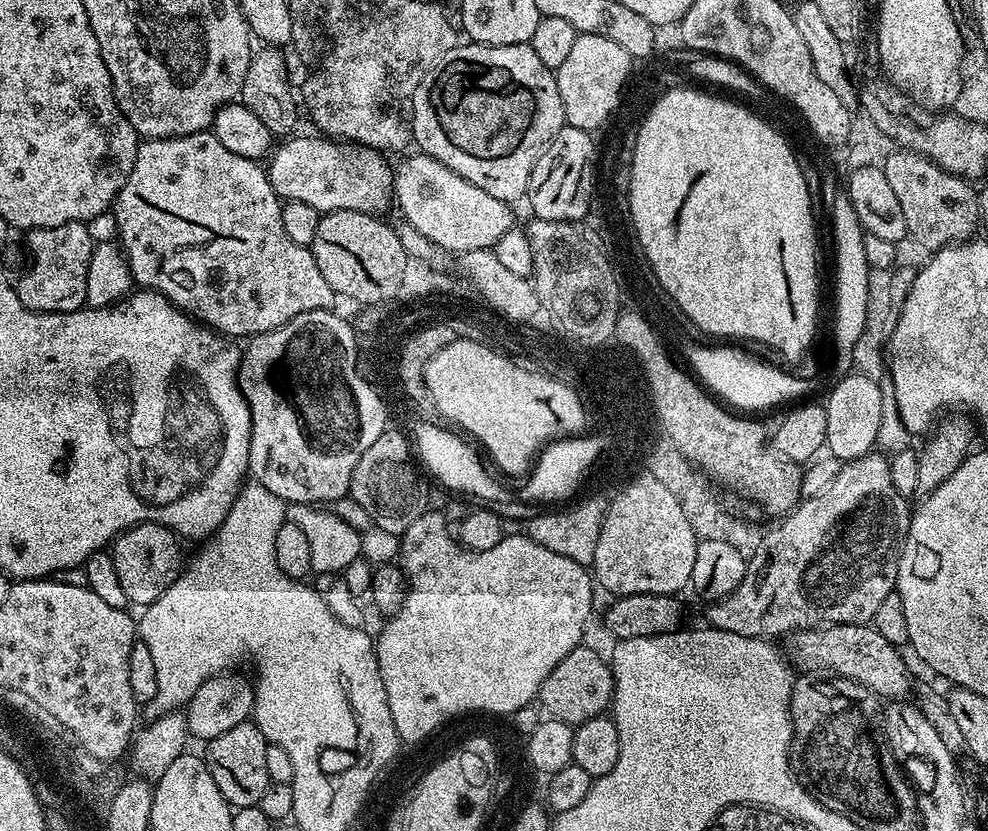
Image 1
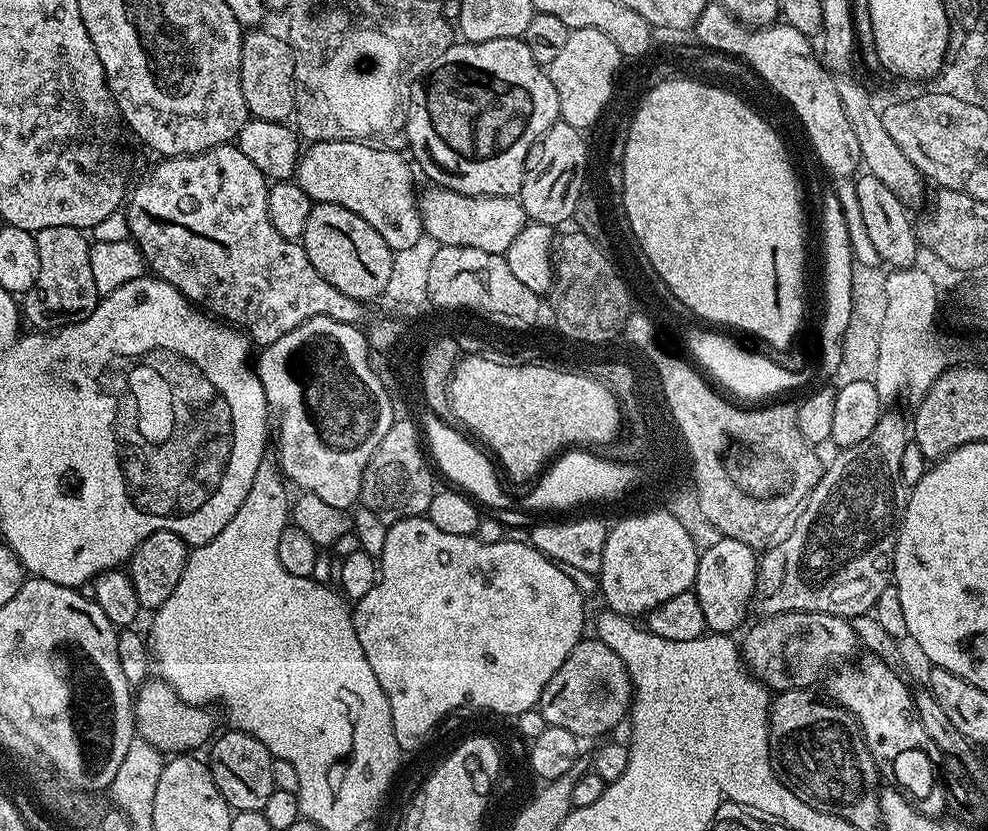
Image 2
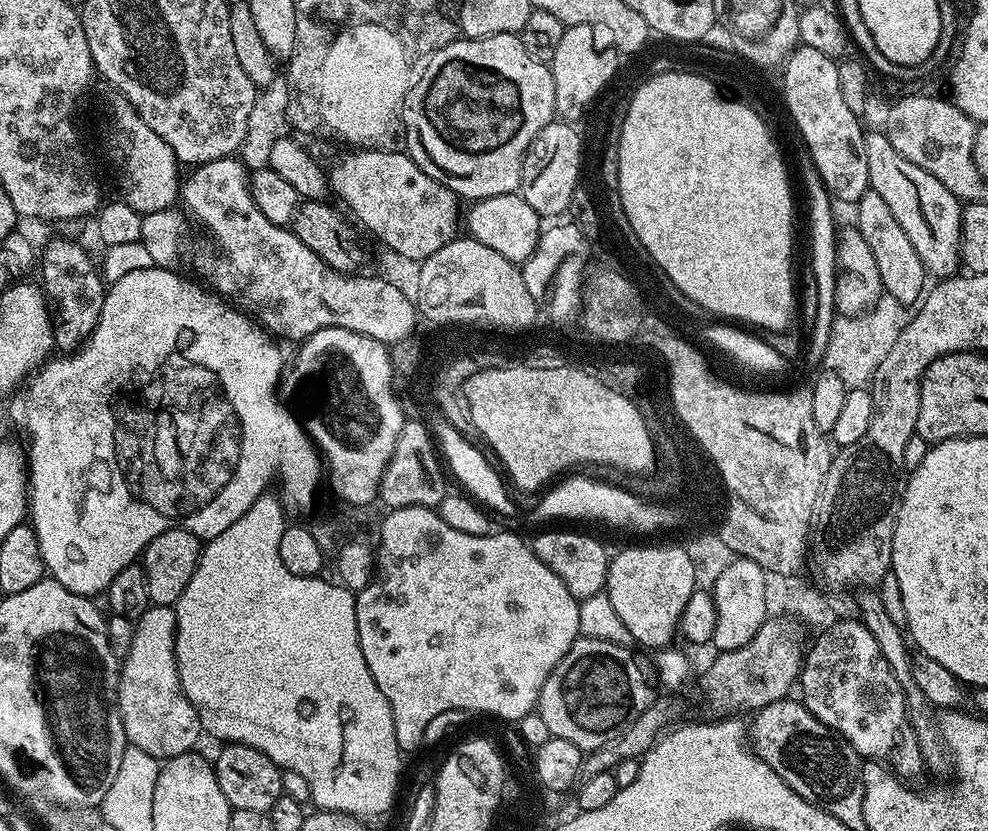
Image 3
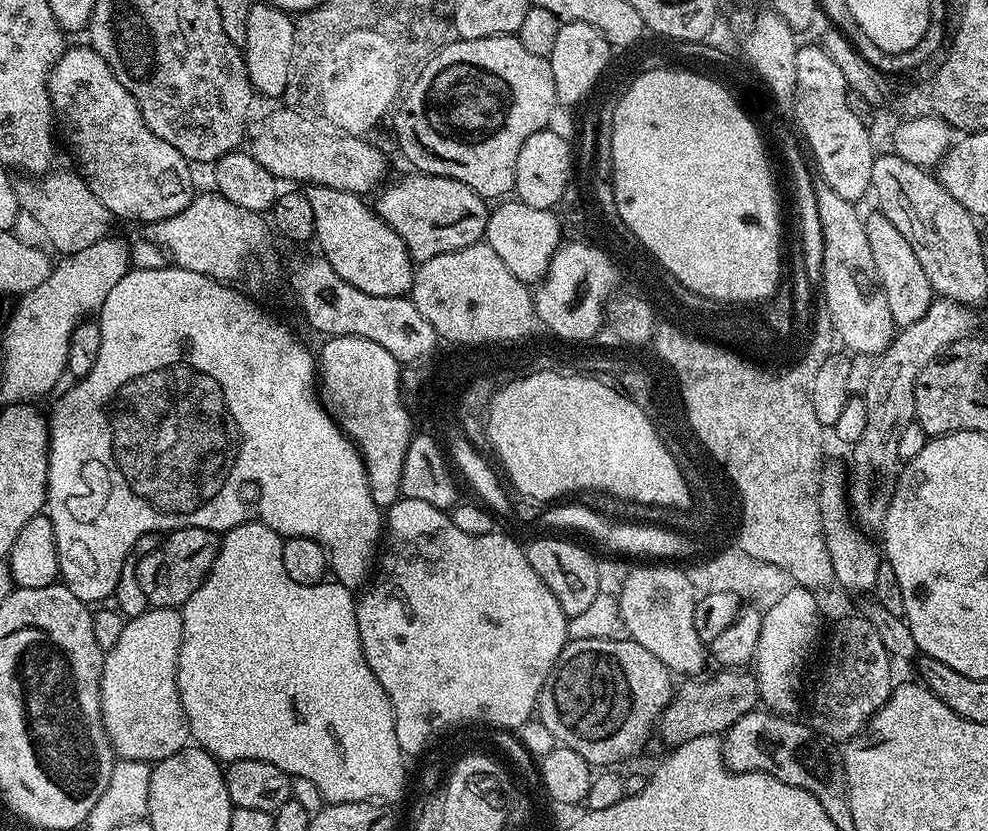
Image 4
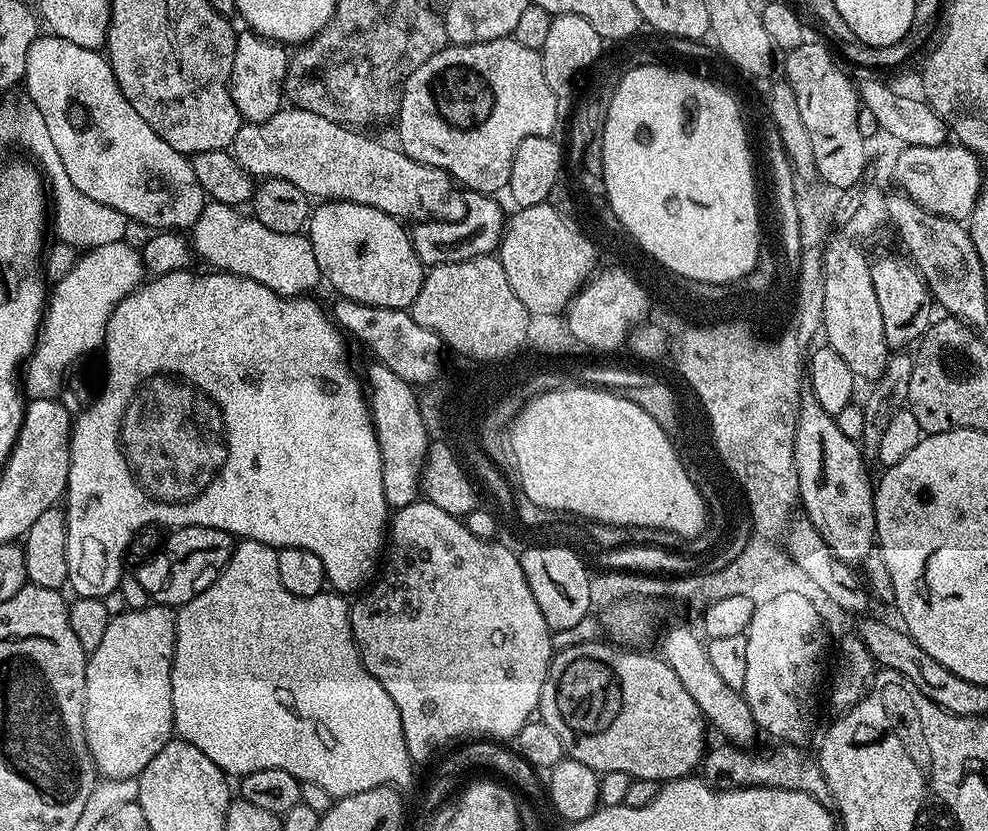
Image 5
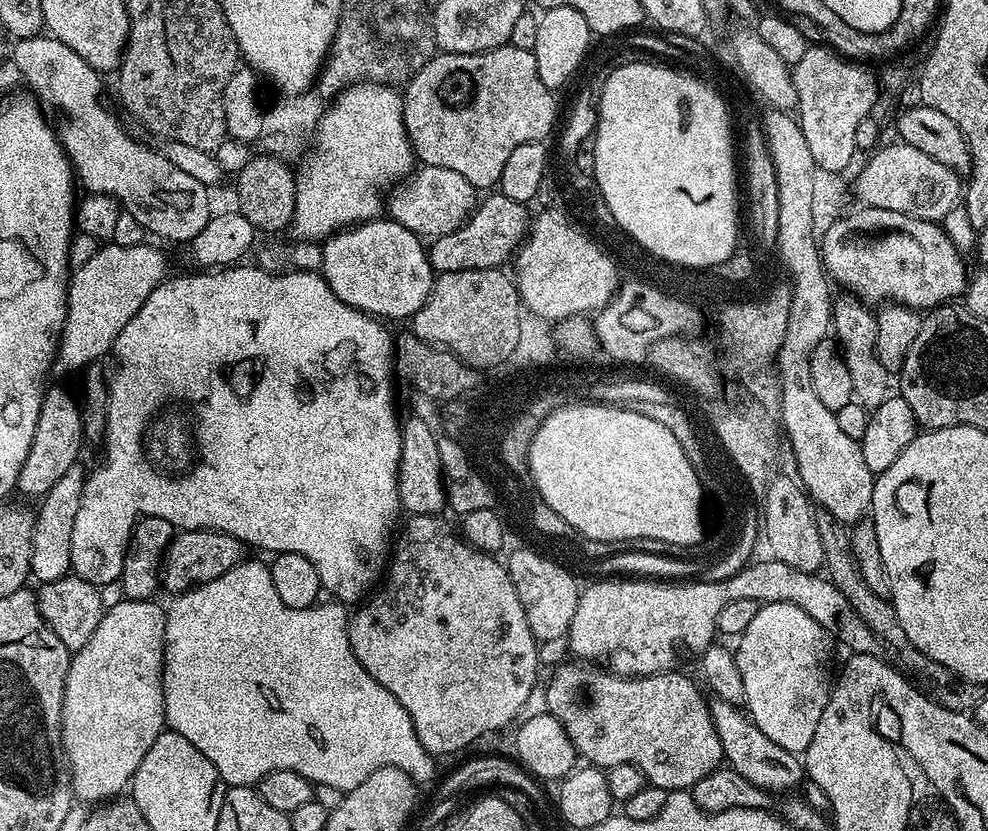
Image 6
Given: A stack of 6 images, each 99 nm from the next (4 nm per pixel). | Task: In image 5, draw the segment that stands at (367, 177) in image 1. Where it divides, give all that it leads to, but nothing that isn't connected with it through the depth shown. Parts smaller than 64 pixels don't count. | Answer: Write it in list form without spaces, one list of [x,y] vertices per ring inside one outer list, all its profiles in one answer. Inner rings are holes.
[[[469,191],[464,202],[462,218],[452,222],[422,220],[410,228],[412,245],[420,261],[426,266],[462,262],[479,256],[491,256],[499,249],[506,227],[506,212],[500,209],[497,197],[492,194]]]

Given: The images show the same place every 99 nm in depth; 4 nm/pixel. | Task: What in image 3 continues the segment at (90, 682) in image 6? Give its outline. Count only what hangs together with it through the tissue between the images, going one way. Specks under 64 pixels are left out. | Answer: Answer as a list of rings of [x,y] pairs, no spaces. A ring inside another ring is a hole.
[[[150,606],[139,620],[135,621],[134,642],[130,650],[122,657],[120,666],[120,688],[116,692],[116,702],[120,705],[120,717],[124,732],[131,747],[146,750],[155,760],[165,761],[183,752],[193,751],[197,747],[202,729],[200,716],[180,685],[178,666],[176,665],[176,609],[172,606]]]

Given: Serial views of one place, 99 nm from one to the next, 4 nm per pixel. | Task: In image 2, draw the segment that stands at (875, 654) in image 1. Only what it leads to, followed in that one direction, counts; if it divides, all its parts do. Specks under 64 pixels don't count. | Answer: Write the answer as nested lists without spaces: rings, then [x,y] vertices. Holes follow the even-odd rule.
[[[787,612],[760,620],[742,639],[742,655],[748,671],[773,693],[791,688],[811,689],[820,675],[823,677],[833,666],[851,661],[857,655],[856,632],[851,619],[843,616],[825,612]]]

